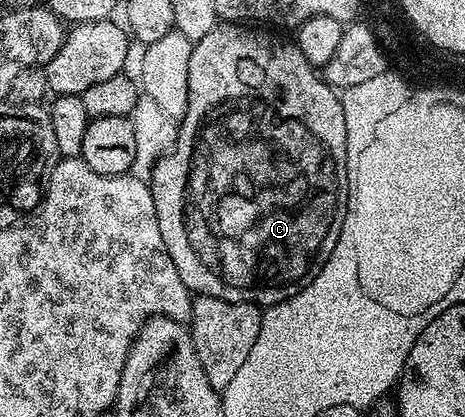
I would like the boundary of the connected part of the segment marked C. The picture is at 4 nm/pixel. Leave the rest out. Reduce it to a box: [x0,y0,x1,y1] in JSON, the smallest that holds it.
[149,21,349,305]

